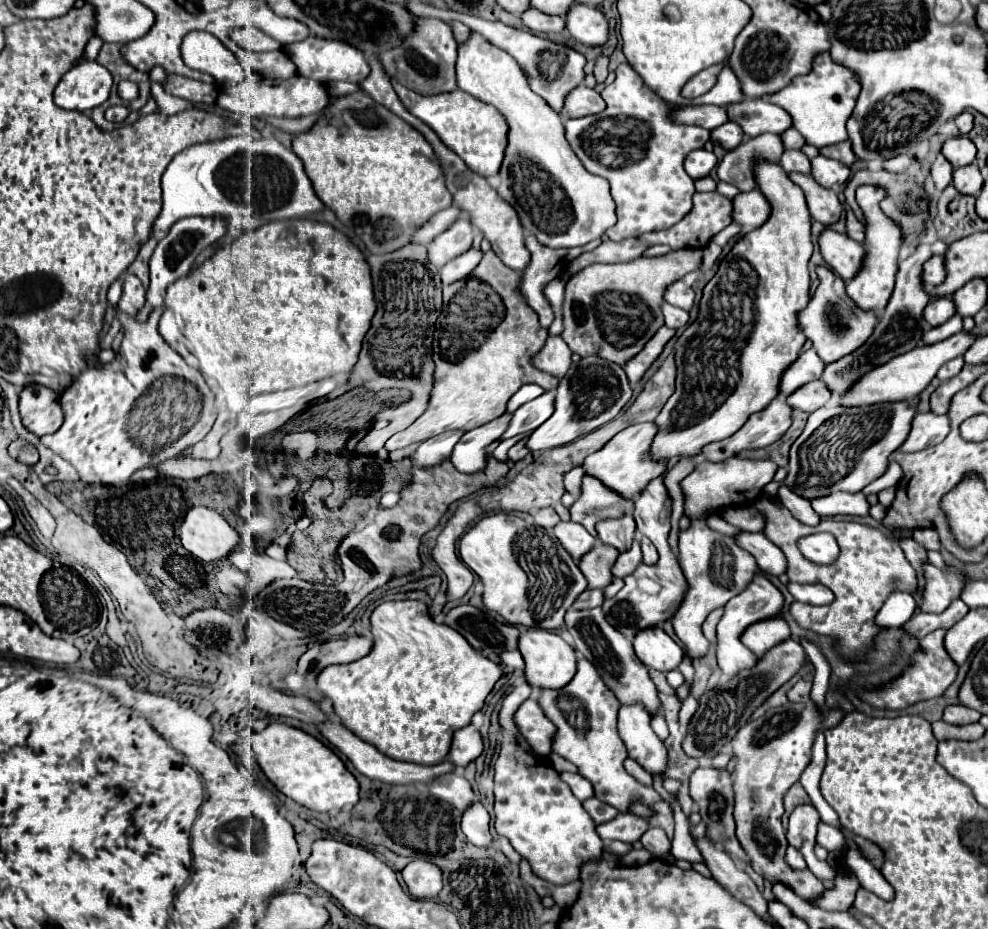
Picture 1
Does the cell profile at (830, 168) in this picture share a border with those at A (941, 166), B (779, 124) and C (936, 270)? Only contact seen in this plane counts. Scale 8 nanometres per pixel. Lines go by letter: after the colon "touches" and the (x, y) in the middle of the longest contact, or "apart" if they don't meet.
A: apart
B: apart
C: apart

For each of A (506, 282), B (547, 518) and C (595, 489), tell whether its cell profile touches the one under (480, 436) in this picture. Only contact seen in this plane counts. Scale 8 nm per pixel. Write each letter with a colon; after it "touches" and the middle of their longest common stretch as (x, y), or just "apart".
A: touches (485, 423)
B: apart
C: apart

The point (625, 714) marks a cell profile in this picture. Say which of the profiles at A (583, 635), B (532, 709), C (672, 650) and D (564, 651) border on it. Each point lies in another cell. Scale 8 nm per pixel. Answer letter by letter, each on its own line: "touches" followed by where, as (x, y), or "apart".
A: touches (640, 702)
B: apart
C: apart
D: apart

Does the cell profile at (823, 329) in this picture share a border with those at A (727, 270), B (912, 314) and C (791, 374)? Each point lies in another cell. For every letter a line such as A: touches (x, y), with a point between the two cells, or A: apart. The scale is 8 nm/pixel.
A: touches (796, 320)
B: touches (859, 346)
C: touches (819, 356)

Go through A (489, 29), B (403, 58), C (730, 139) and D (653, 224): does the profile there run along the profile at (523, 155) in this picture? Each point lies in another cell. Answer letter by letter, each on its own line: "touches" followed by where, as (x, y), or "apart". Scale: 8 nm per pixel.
A: touches (520, 68)
B: touches (455, 67)
C: apart
D: touches (594, 174)

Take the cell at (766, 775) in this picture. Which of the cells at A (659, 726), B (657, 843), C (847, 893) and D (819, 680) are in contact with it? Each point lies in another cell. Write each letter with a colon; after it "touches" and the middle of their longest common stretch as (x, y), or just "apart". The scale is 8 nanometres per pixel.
A: apart
B: apart
C: touches (817, 895)
D: touches (818, 709)

